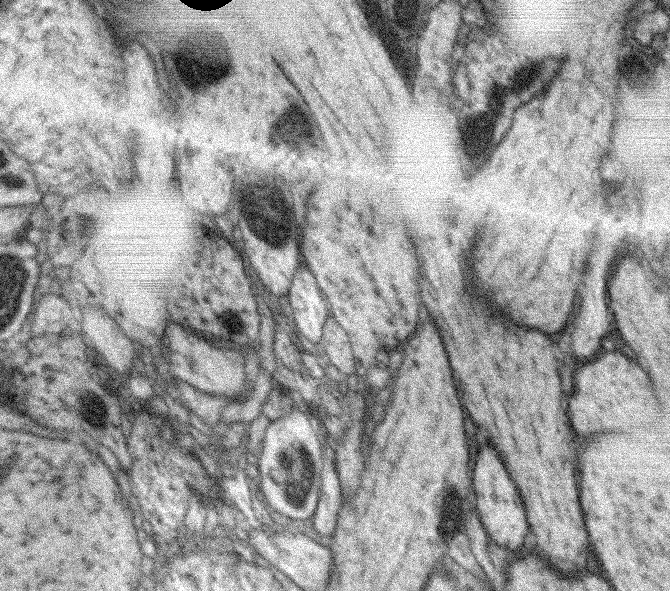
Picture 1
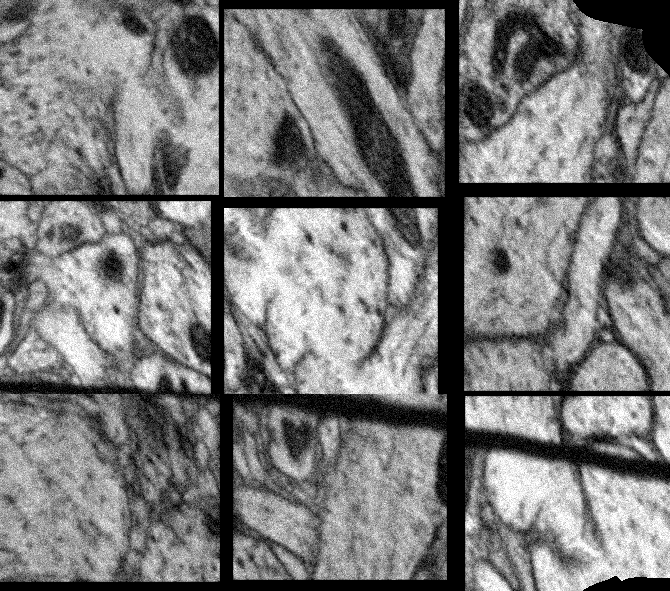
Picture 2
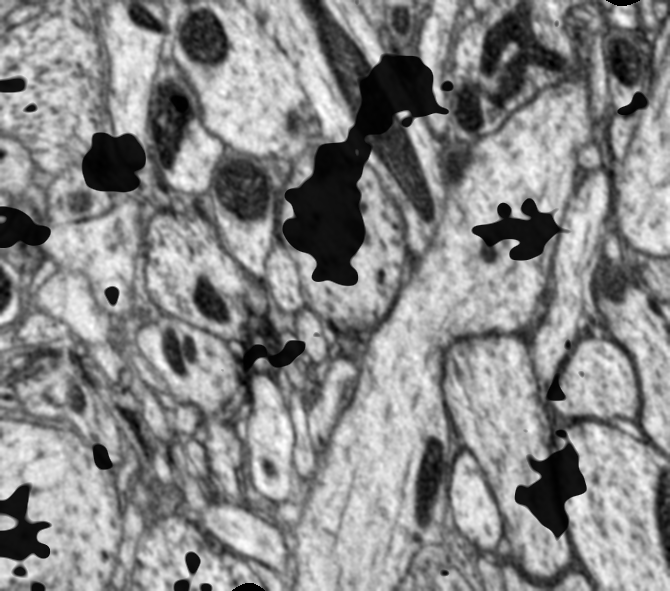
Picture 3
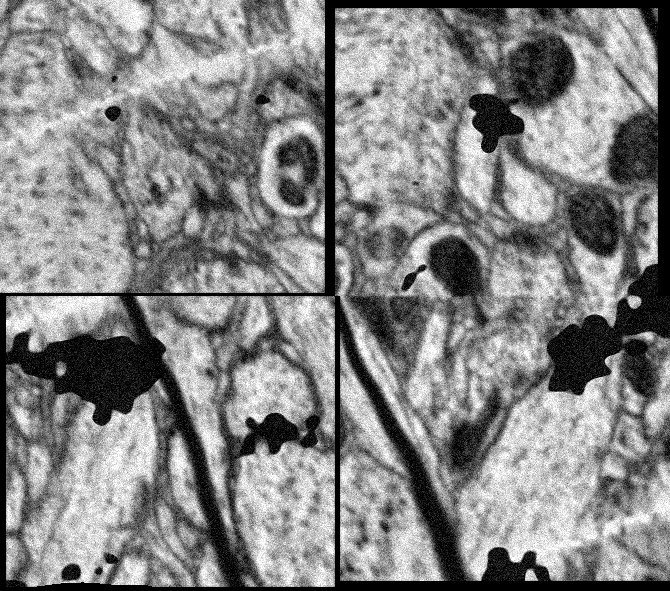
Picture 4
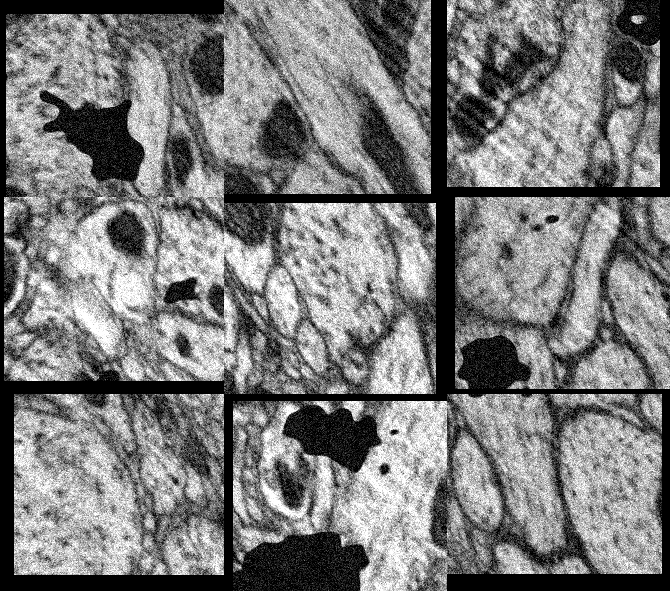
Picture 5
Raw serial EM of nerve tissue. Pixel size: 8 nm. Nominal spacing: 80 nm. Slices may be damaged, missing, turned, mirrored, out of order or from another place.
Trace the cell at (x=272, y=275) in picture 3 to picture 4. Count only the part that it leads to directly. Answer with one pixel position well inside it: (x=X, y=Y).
(x=305, y=17)

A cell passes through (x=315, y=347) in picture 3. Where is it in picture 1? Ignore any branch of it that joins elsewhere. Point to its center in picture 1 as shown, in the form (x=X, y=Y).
(x=337, y=343)

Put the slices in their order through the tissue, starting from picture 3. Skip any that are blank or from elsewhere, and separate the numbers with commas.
3, 2, 5, 1, 4

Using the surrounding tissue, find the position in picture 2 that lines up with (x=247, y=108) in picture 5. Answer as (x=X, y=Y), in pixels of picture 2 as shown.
(x=253, y=124)

